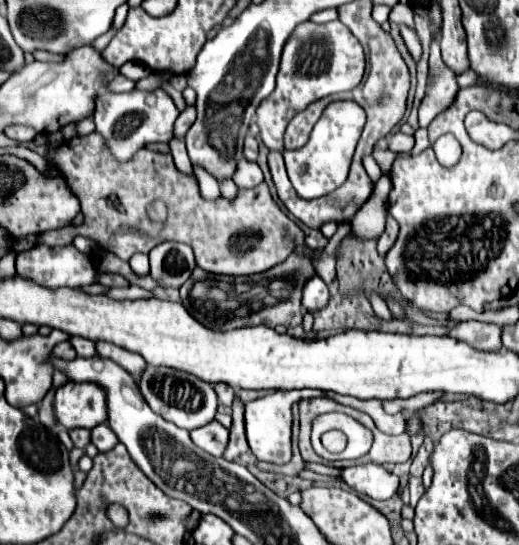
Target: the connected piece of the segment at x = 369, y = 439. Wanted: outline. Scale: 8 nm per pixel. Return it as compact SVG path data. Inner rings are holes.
M327 413L327 415L319 415L313 419L313 431L311 431L311 443L313 449L319 457L323 459L359 459L365 453L369 453L371 443L373 443L373 435L367 427L363 427L361 423L357 423L353 417L345 415L345 413ZM331 429L339 429L347 435L347 447L341 453L329 453L323 445L321 445L321 435L325 431Z

